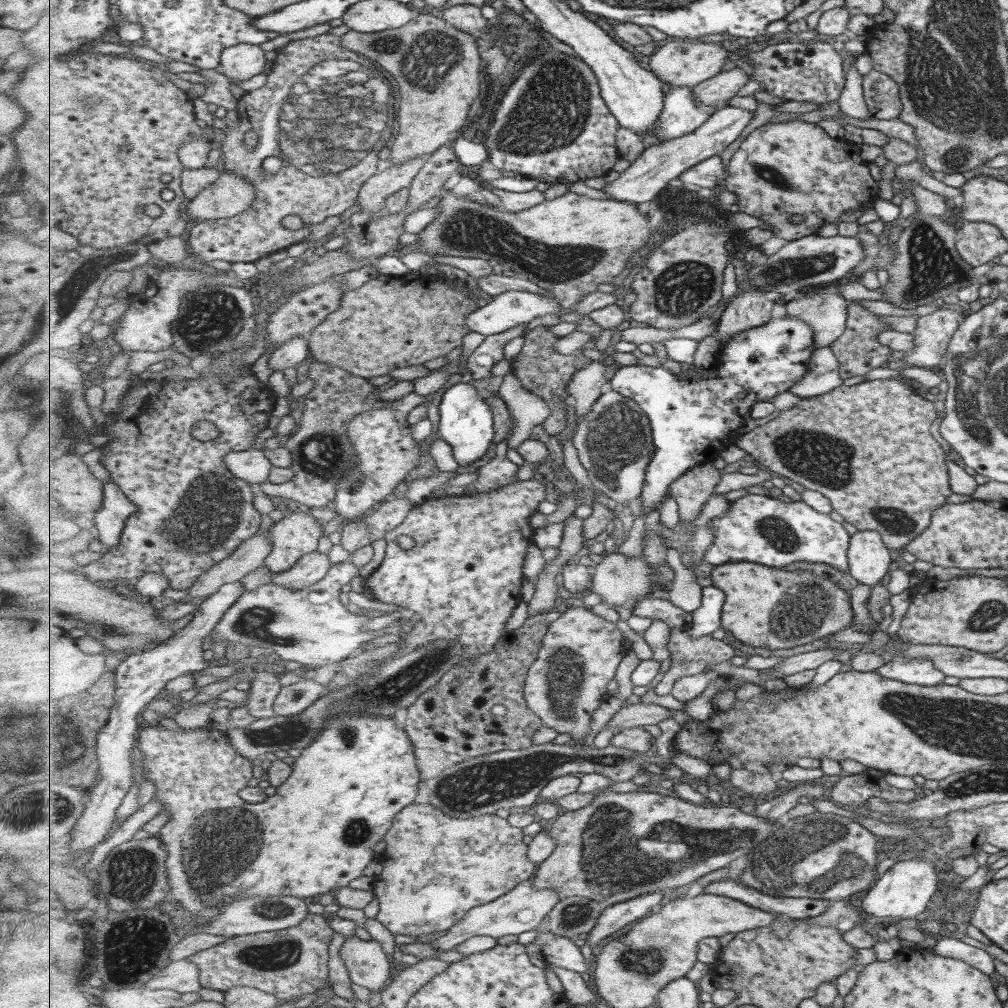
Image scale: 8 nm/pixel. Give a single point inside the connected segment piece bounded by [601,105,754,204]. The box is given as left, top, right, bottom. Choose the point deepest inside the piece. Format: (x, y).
(658, 164)

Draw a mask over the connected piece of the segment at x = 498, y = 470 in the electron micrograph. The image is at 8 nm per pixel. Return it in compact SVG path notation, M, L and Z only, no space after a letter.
M507 439L497 444L494 459L479 468L478 477L470 484L469 490L463 494L475 495L481 492L491 492L518 482L519 465L508 457L508 450Z

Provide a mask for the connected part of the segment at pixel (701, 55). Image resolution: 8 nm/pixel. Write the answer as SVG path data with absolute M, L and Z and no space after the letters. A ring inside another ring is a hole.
M675 38L674 41L663 43L645 63L651 72L654 72L663 83L669 84L671 88L695 88L718 76L725 63L733 58L735 58L735 54L727 52L723 46L719 45L719 42L705 43Z

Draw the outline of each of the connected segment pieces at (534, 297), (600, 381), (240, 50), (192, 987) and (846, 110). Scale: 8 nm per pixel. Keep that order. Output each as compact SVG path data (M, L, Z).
M507 291L494 298L488 297L488 303L479 307L467 317L467 324L471 331L484 335L485 338L509 331L520 324L529 325L535 319L539 319L554 312L562 312L560 300L557 297L546 297L541 293L525 291Z
M592 360L587 366L578 369L569 382L569 392L573 398L577 398L577 418L589 414L594 404L604 395L605 386L610 382L605 378L605 368L606 365L601 361Z
M237 44L223 52L222 63L218 70L229 79L244 81L262 74L269 60L267 52L263 52L258 45Z
M188 958L169 963L161 973L156 974L149 982L143 986L161 990L175 990L179 993L199 992L202 984L200 983L200 970L198 964L191 962Z
M854 64L849 65L845 88L836 101L839 111L847 117L859 120L870 118L864 99L862 98L862 77L857 74Z

